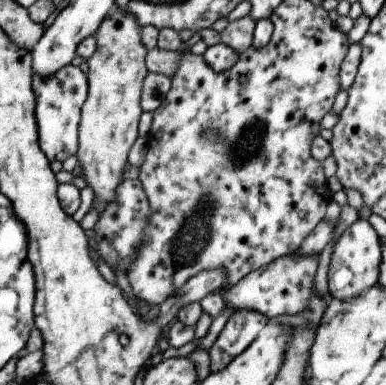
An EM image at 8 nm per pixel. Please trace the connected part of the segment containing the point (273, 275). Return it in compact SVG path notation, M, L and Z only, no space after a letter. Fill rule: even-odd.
M294 252L251 271L236 285L223 289L225 302L236 310L258 311L268 319L280 315L296 315L307 309L314 294L314 281L319 257Z

